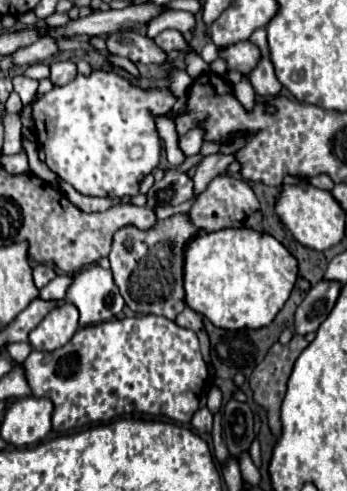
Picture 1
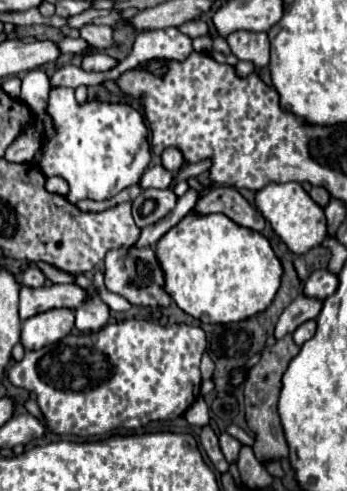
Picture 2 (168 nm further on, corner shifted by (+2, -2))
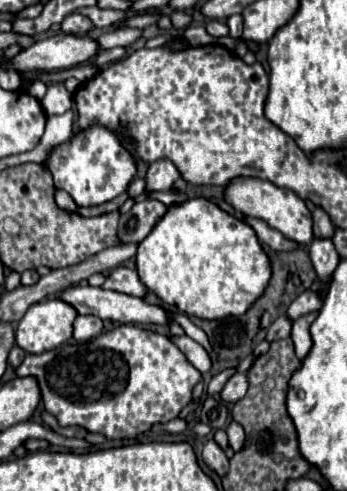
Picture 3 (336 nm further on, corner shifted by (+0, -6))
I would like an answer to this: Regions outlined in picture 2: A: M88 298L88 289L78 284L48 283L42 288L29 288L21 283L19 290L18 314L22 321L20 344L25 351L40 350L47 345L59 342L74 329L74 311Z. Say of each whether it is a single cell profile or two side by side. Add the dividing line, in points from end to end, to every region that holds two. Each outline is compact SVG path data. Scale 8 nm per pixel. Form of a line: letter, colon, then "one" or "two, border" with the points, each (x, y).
A: two, border (74, 310), (69, 307), (53, 307), (21, 320)

